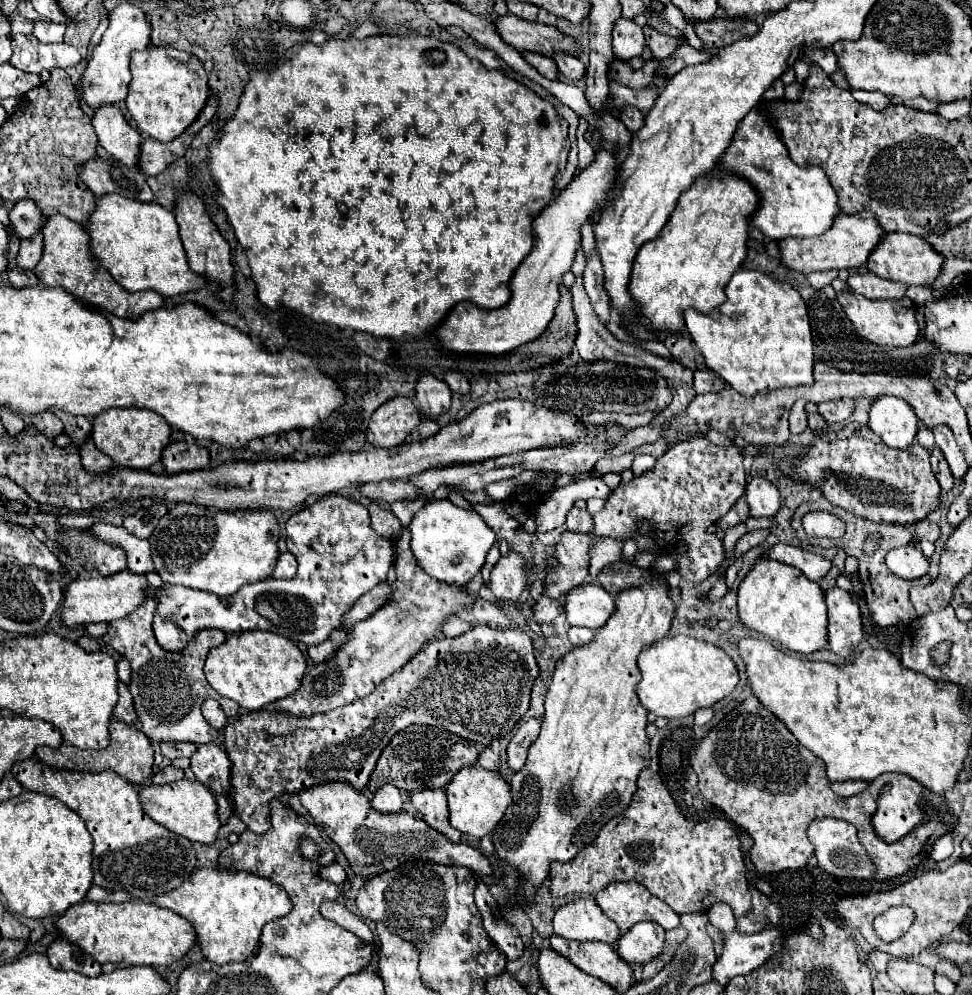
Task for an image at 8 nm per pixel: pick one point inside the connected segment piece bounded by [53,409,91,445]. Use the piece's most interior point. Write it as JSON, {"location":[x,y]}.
{"location":[78,427]}

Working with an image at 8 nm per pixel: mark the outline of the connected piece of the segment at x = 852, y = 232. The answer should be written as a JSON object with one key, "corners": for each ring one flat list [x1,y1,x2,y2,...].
{"corners":[[861,211,857,215,841,213,837,217,837,221,833,223,833,227,819,237,811,237,811,239,791,237,787,241,779,241,781,263,785,263,785,267,789,267,793,271,799,271,803,275,809,275,813,271,861,267,869,259,871,251,879,245,883,235,885,235,885,231,879,225,877,215,873,215,871,211]]}

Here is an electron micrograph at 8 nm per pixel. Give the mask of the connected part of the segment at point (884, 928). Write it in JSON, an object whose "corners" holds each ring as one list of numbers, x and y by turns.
{"corners":[[908,906,893,907,887,912,877,915,875,933,883,941,895,941,903,933,909,931,913,921,915,921,915,913]]}

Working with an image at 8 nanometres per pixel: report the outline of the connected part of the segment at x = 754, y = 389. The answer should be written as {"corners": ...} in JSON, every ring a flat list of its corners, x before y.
{"corners":[[739,269,727,283,727,301,711,313,687,309,685,327,705,357,705,365,735,391,753,395,813,383,813,337,807,305,785,281]]}

